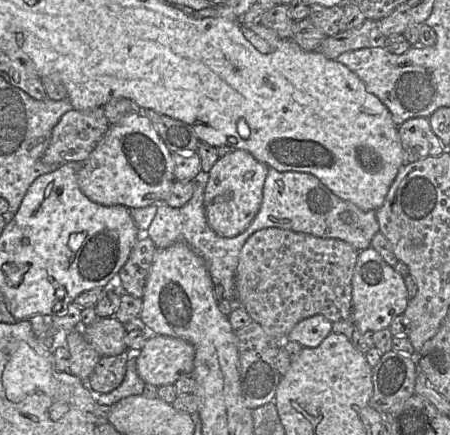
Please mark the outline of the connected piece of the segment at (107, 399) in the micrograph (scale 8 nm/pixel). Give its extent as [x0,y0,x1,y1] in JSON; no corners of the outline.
[96,349,145,407]

